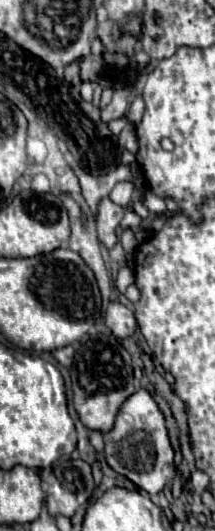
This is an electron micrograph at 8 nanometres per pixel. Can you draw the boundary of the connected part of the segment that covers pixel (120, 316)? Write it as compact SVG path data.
M111 302L105 314L105 324L111 328L111 332L117 338L127 338L135 332L135 316L129 308L125 308L121 302Z

